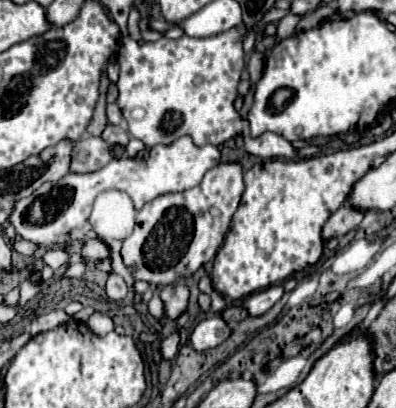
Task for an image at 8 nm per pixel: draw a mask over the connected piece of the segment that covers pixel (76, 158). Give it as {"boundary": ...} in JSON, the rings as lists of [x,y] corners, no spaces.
{"boundary":[[[84,135],[74,143],[70,171],[72,173],[92,173],[102,169],[112,161],[110,145],[102,137]]]}

